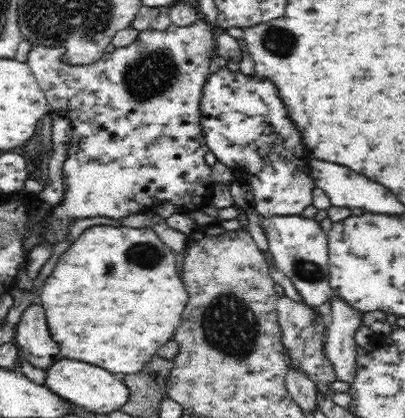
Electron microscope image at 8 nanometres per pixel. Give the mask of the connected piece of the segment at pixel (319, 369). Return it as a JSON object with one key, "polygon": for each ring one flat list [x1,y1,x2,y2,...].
{"polygon":[[285,295,281,296,276,304,279,326,281,326,281,340,283,340,284,349,287,347,289,351,293,370,303,371,310,381,315,383,316,389,321,389,323,395,333,394,329,385,338,380,333,364,327,360,327,355,323,355,325,325,323,325,321,315,317,315,311,306,299,303]]}

